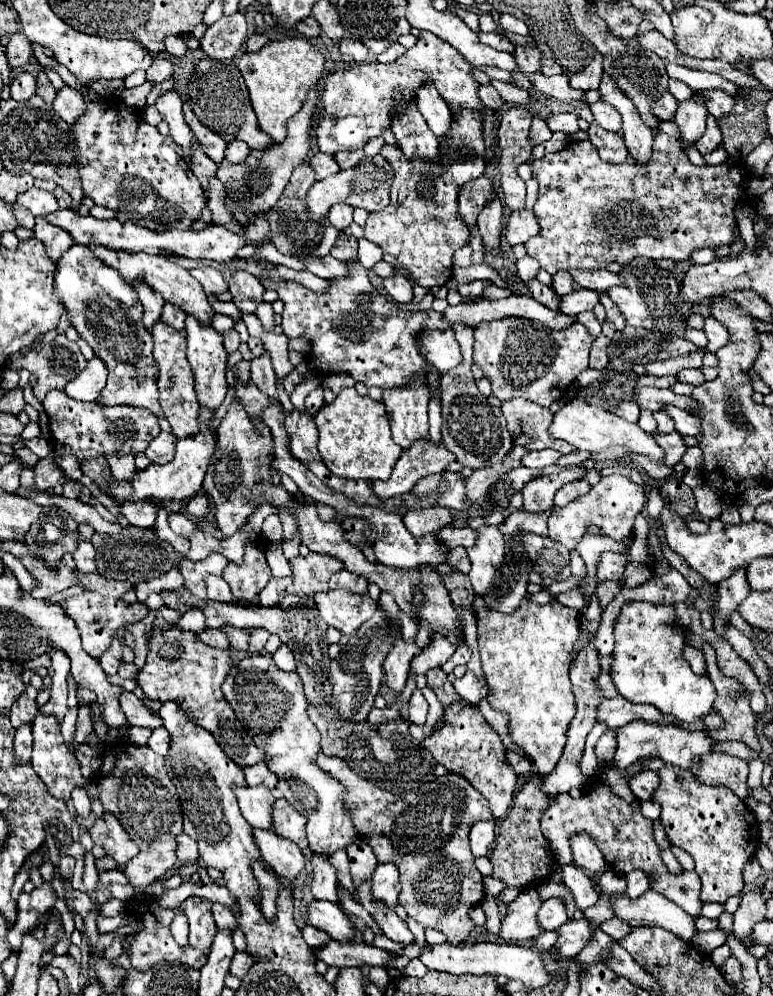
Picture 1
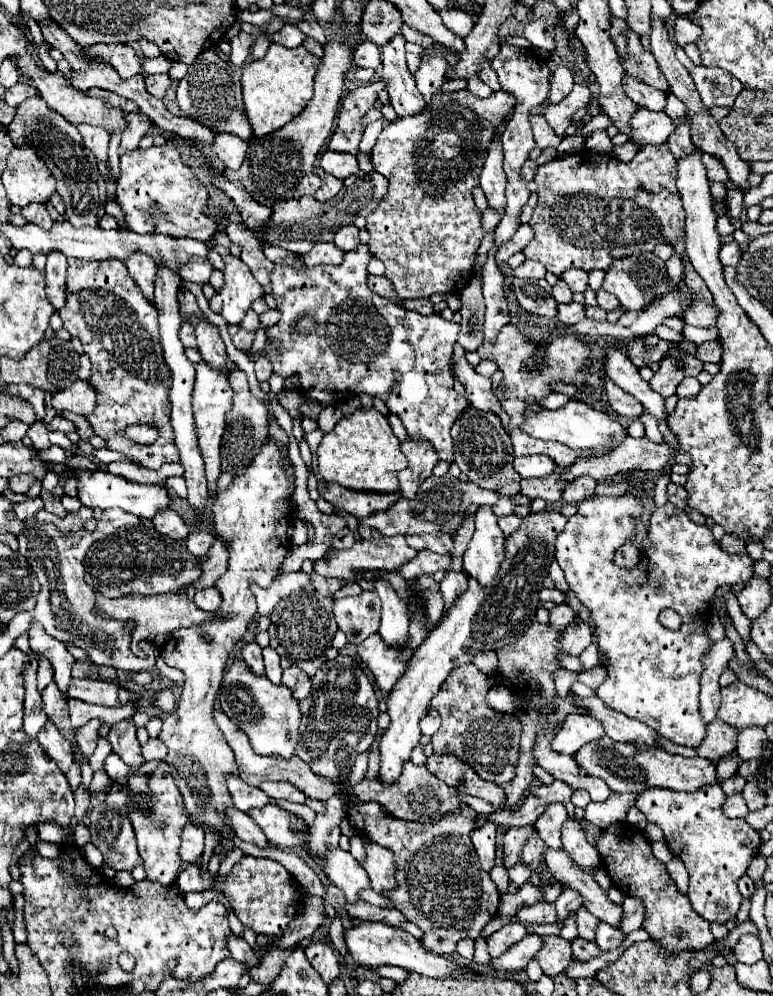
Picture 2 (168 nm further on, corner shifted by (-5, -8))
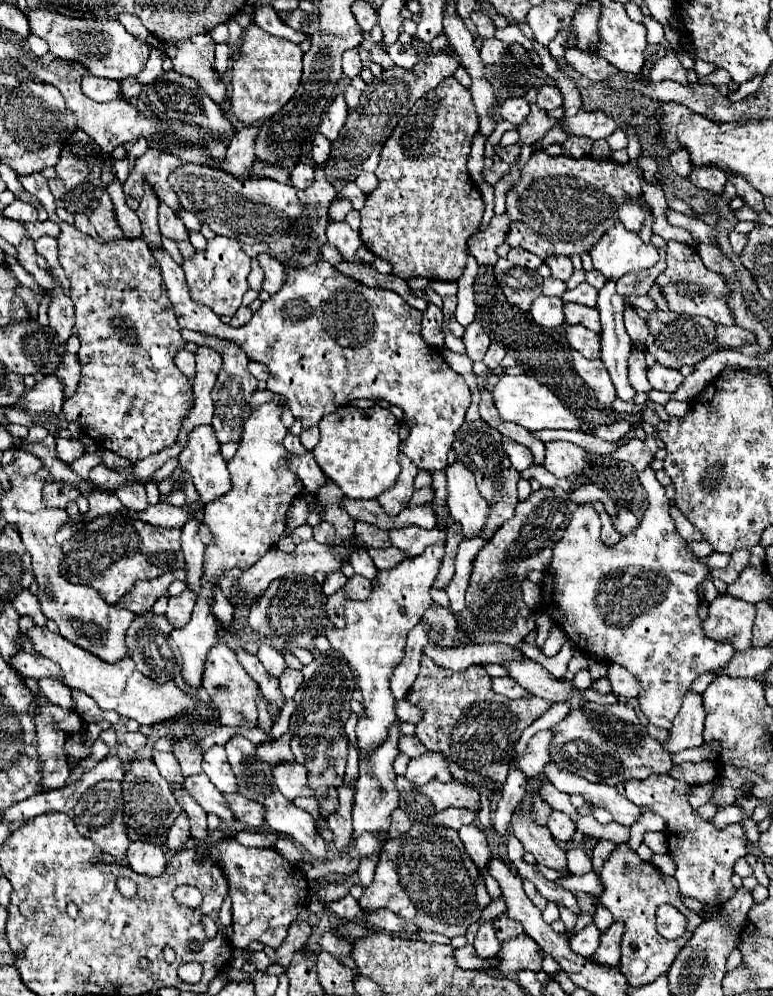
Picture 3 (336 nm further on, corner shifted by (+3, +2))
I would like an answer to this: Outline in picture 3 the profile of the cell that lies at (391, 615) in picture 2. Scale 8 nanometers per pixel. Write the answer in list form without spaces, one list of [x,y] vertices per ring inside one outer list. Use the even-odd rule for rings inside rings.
[[[355,551],[355,555],[351,555],[351,565],[355,569],[357,575],[363,575],[367,579],[371,579],[373,583],[379,583],[377,581],[377,575],[379,575],[379,569],[375,567],[373,559],[369,557],[367,551]]]

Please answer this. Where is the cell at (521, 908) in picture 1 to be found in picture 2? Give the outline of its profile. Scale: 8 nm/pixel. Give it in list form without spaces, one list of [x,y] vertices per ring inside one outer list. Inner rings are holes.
[[[511,923],[501,927],[499,931],[495,931],[489,939],[487,939],[487,947],[489,947],[489,955],[491,957],[499,957],[501,953],[505,953],[511,945],[515,945],[517,941],[521,941],[525,937],[525,927],[521,923]]]

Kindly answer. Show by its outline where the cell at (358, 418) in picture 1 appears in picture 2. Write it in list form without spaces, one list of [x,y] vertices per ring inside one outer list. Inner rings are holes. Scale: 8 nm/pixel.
[[[359,409],[351,417],[343,417],[319,445],[319,475],[345,489],[395,493],[399,487],[397,473],[405,467],[407,457],[401,453],[399,439],[393,435],[387,417],[377,409]]]

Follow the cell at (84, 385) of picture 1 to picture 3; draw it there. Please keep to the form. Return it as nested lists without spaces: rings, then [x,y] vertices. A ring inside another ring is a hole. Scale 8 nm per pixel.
[[[49,375],[43,381],[39,381],[31,391],[25,393],[25,397],[13,405],[19,409],[27,409],[29,413],[61,413],[65,401],[65,385],[57,375]]]

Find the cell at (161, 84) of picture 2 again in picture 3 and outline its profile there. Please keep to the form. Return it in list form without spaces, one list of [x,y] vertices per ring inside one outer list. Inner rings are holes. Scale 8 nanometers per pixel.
[[[127,77],[123,79],[123,95],[127,95],[127,99],[137,97],[143,93],[143,85],[135,79],[135,77]]]

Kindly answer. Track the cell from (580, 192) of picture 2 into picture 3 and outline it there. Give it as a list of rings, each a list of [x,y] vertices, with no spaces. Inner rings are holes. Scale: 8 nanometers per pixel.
[[[541,149],[533,151],[529,163],[521,171],[521,183],[507,193],[507,215],[511,215],[507,243],[547,259],[553,255],[571,257],[591,251],[591,247],[617,223],[639,233],[645,219],[651,217],[651,209],[641,205],[643,183],[663,183],[659,161],[645,151],[637,161],[627,163],[595,157],[551,157]]]

